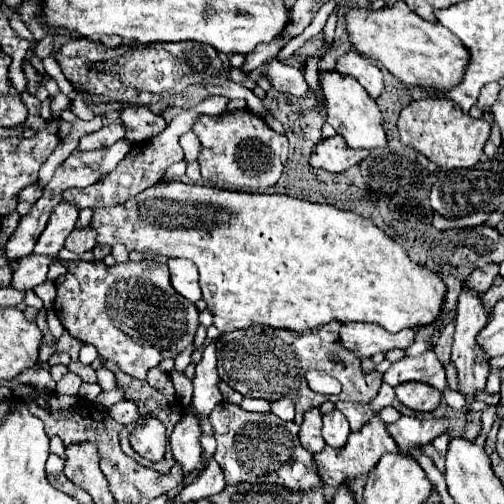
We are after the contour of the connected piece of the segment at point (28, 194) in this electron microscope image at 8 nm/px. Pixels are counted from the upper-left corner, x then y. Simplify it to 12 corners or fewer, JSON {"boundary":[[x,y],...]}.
{"boundary":[[39,184],[27,186],[19,193],[19,202],[34,204],[43,193]]}

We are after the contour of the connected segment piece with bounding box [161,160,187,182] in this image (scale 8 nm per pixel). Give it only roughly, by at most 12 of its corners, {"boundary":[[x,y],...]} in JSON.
{"boundary":[[187,160],[173,164],[167,170],[167,176],[161,182],[185,180]]}

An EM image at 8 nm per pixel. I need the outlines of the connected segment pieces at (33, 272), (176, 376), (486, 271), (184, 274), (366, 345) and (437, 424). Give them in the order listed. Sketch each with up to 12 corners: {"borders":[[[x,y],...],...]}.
{"borders":[[[29,254],[13,272],[11,286],[23,292],[47,280],[53,256]],[[175,368],[169,372],[184,406],[192,401],[192,379]],[[499,264],[475,268],[465,284],[477,292],[487,292]],[[169,258],[173,288],[187,300],[201,298],[199,272],[183,258]],[[345,322],[339,342],[359,358],[409,348],[417,330],[389,334],[377,324]],[[401,416],[387,424],[399,452],[421,448],[447,428],[445,418]]]}

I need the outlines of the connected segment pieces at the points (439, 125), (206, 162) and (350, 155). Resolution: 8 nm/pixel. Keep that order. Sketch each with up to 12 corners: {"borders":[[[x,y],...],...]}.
{"borders":[[[419,98],[399,136],[443,170],[481,159],[489,122],[457,102]],[[251,110],[201,116],[203,182],[265,192],[287,136]],[[341,136],[321,140],[309,164],[345,172],[369,152],[347,148]]]}

